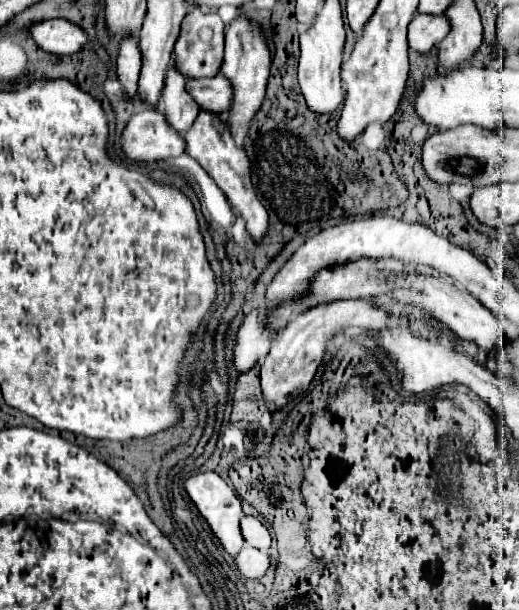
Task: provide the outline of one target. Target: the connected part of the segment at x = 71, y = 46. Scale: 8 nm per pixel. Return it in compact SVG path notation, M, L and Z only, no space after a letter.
M42 20L28 26L30 38L48 54L74 54L88 44L86 34L68 20Z

